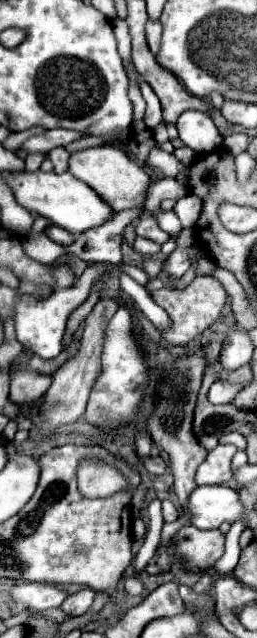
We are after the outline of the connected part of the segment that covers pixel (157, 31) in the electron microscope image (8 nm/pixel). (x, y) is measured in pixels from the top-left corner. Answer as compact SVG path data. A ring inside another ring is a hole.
M149 18L149 20L147 20L147 24L145 24L145 34L147 34L147 44L149 44L149 48L151 48L151 52L153 52L155 56L157 56L157 52L159 52L161 32L163 32L161 22L159 22L159 20Z

